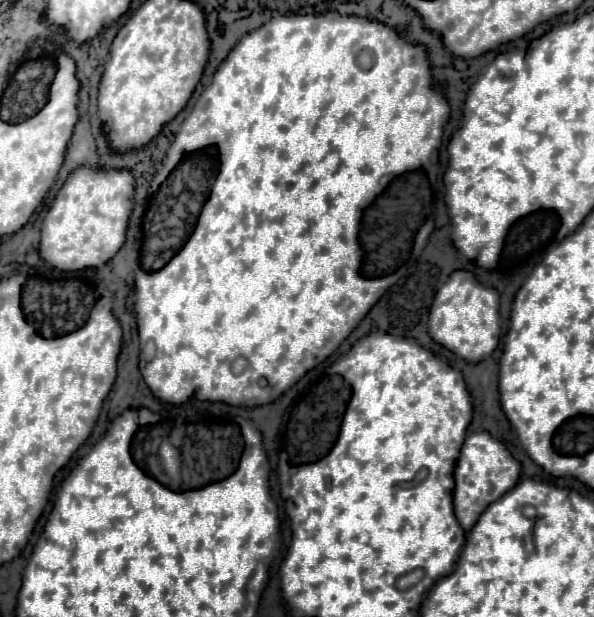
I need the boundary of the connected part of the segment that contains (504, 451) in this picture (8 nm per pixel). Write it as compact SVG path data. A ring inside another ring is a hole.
M472 433L464 445L454 471L456 489L454 489L454 513L464 531L470 531L478 521L480 513L494 501L498 501L504 493L508 493L520 477L520 463L512 457L508 447L494 439L490 433Z

